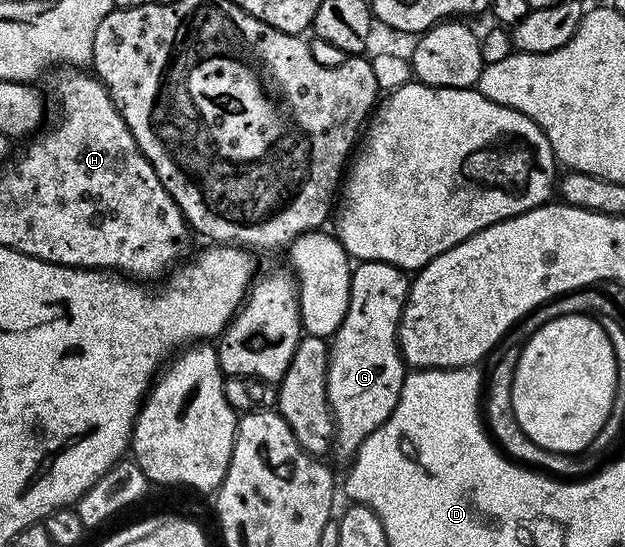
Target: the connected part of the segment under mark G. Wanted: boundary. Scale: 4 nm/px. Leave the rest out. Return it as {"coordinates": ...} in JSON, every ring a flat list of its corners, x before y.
{"coordinates":[[365,260,357,263,352,269,350,294,346,318,342,318,342,326,330,338,328,346,328,373,326,374,326,394,328,405,332,411,332,421,336,423,334,448,345,458,355,456,357,450,390,418,394,406,398,406,398,398,402,394,406,365,400,354,400,315,404,313,404,305,408,303,409,277,401,269,386,262]]}

